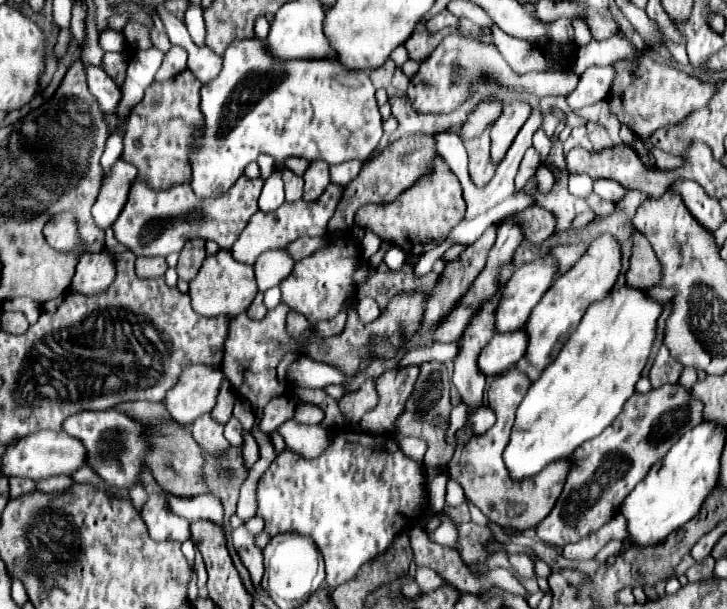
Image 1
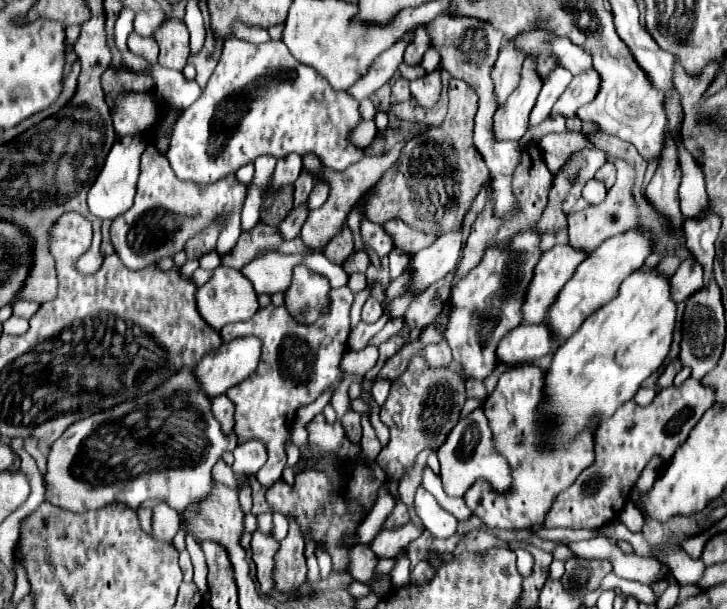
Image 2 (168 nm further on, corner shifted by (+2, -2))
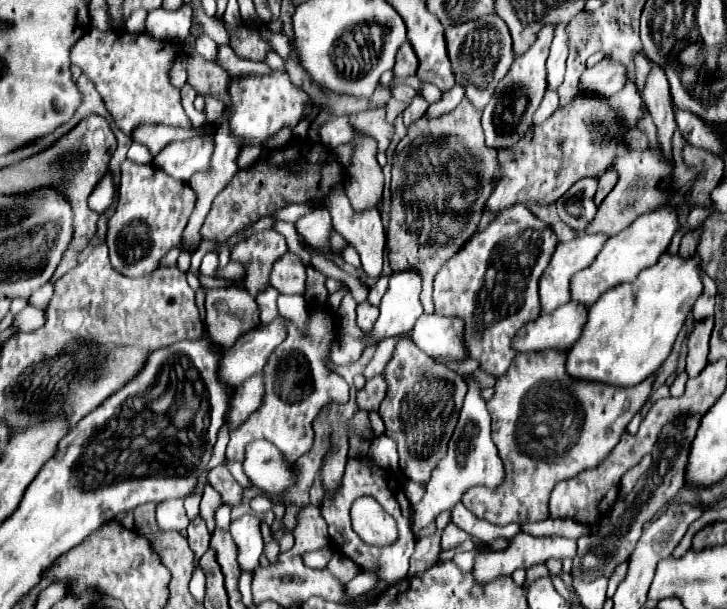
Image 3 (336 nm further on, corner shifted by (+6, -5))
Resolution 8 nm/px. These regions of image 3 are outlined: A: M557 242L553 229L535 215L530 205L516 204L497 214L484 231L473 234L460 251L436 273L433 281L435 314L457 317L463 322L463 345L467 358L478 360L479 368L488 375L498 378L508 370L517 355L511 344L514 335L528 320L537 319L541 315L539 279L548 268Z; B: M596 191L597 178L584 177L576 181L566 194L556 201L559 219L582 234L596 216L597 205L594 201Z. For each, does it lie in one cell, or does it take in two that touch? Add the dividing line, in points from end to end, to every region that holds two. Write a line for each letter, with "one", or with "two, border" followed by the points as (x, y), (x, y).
A: one
B: one

